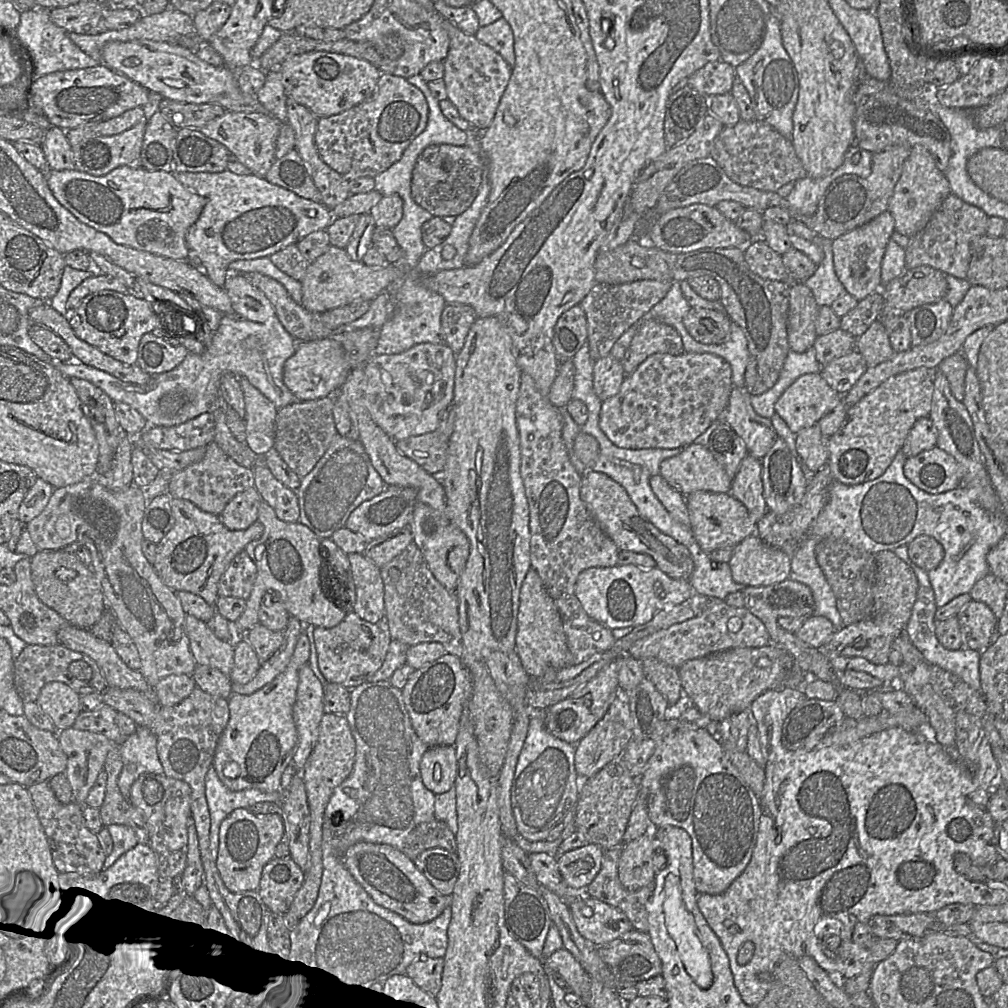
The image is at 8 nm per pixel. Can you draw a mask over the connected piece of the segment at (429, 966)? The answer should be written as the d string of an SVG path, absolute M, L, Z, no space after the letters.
M443 957L420 958L407 966L404 973L419 988L437 997L442 980Z

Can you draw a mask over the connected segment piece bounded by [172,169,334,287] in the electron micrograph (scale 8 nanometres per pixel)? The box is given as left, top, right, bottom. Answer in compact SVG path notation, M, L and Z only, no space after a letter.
M229 170L218 173L172 172L174 177L189 190L206 198L207 202L197 219L186 233L186 244L190 250L188 260L196 263L217 286L224 287L229 265L235 260L269 257L273 253L317 230L326 230L334 219L332 211L322 203L302 198L295 193L272 184L254 174L237 175Z

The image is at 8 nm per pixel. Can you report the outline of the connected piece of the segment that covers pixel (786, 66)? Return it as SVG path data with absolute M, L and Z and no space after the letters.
M774 9L767 21L766 33L758 50L735 68L736 77L747 89L753 105L755 120L771 126L787 139L792 138L793 112L799 93L797 71L782 44L780 22Z

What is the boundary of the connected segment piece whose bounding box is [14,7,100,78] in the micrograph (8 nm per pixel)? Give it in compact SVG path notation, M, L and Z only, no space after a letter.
M38 7L21 13L20 24L15 33L29 49L35 64L36 78L65 70L84 69L100 63L81 50L68 36L68 32L50 19L51 9Z

